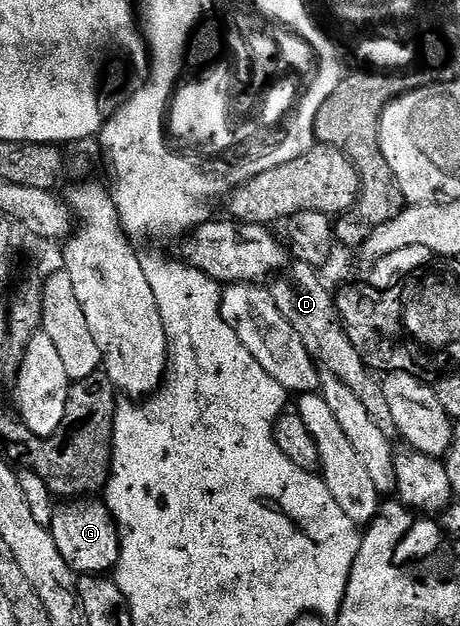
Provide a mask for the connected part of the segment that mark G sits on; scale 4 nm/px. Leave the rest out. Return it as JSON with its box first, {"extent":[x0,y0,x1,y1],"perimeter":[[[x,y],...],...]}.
{"extent":[49,497,119,576],"perimeter":[[[95,497],[60,502],[49,530],[61,557],[65,557],[72,571],[79,575],[102,576],[114,572],[119,563],[119,526],[106,502]]]}

